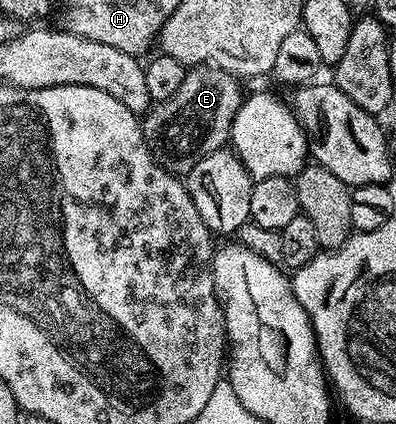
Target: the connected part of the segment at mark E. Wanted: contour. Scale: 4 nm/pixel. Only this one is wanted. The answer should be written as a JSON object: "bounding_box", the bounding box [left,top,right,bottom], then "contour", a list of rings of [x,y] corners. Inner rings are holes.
{"bounding_box":[142,65,245,175],"contour":[[[209,65],[188,68],[185,79],[181,83],[180,89],[177,90],[177,95],[158,102],[142,118],[143,138],[147,149],[162,169],[167,170],[168,173],[186,175],[190,173],[193,166],[201,163],[201,159],[205,159],[205,155],[224,148],[228,144],[233,119],[240,107],[243,106],[245,96],[244,90],[239,90],[239,85],[241,85],[240,78],[229,75],[220,69],[213,69]]]}

